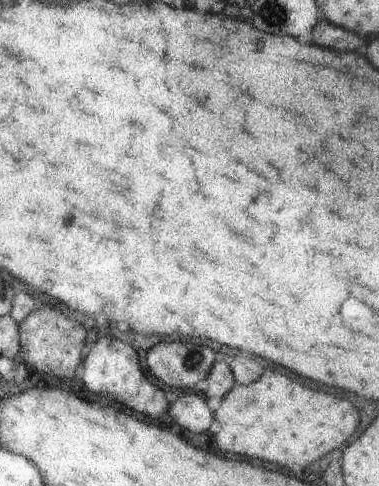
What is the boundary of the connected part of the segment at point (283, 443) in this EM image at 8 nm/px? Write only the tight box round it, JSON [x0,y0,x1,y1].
[212,370,358,468]

